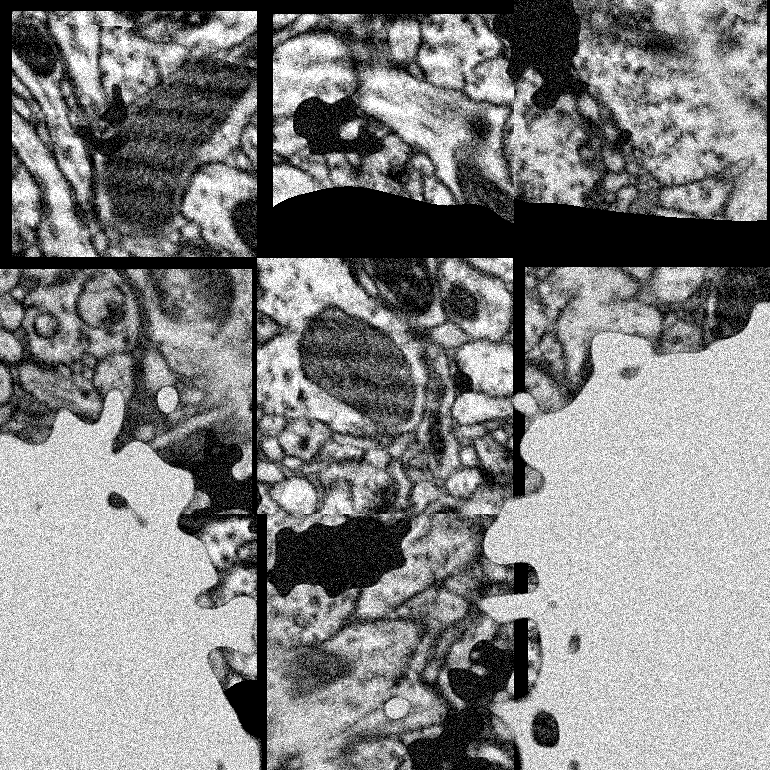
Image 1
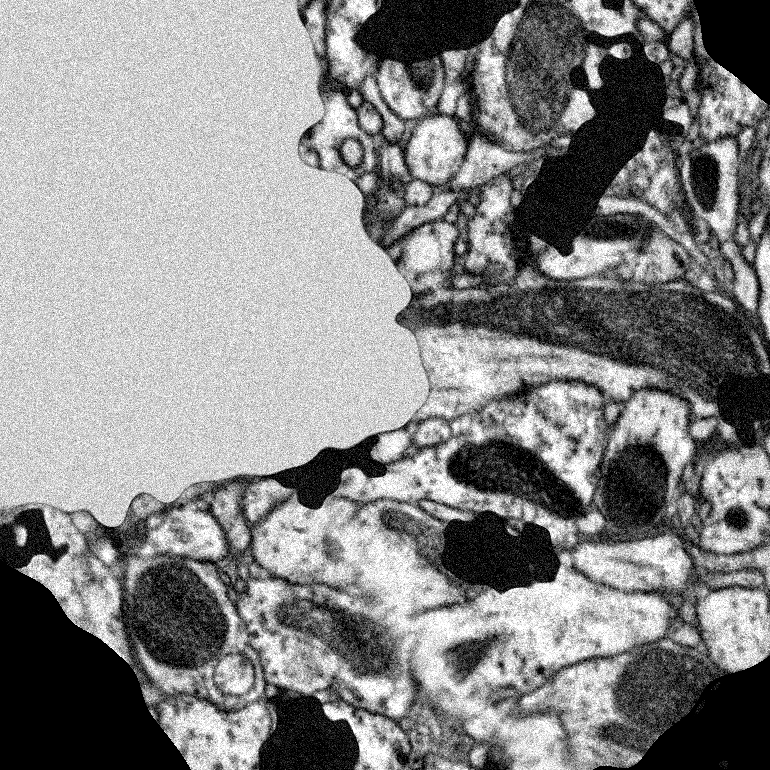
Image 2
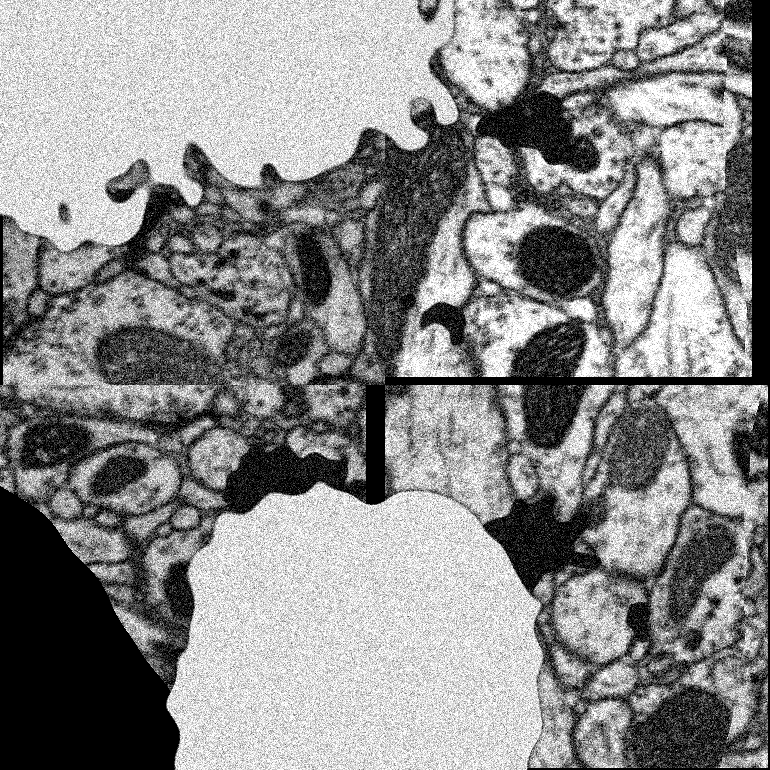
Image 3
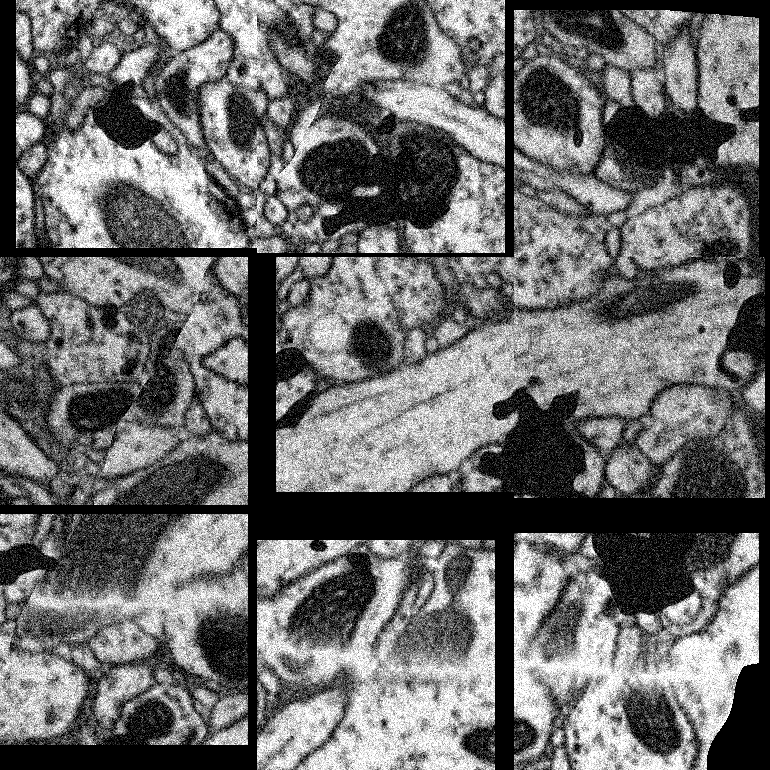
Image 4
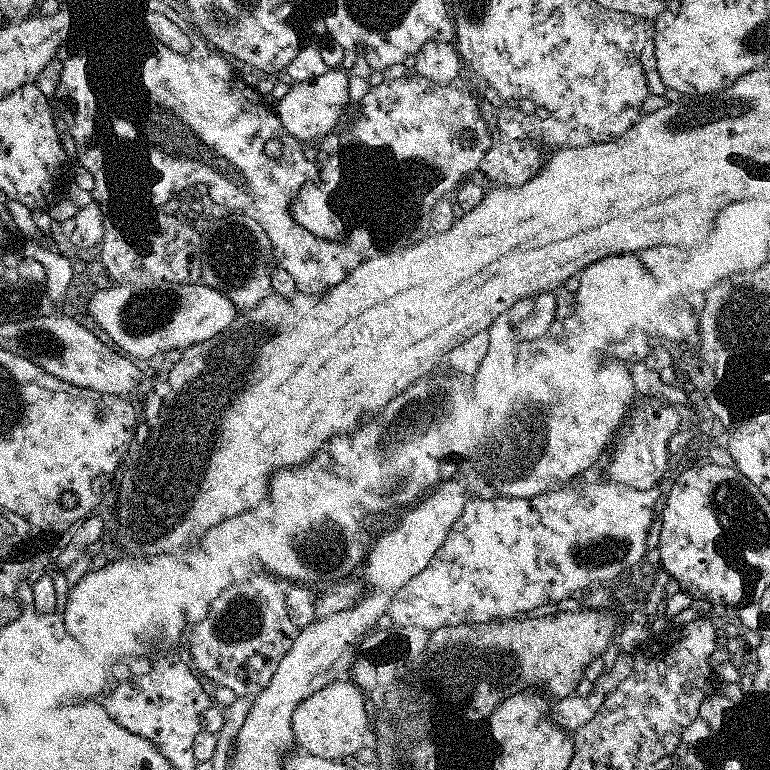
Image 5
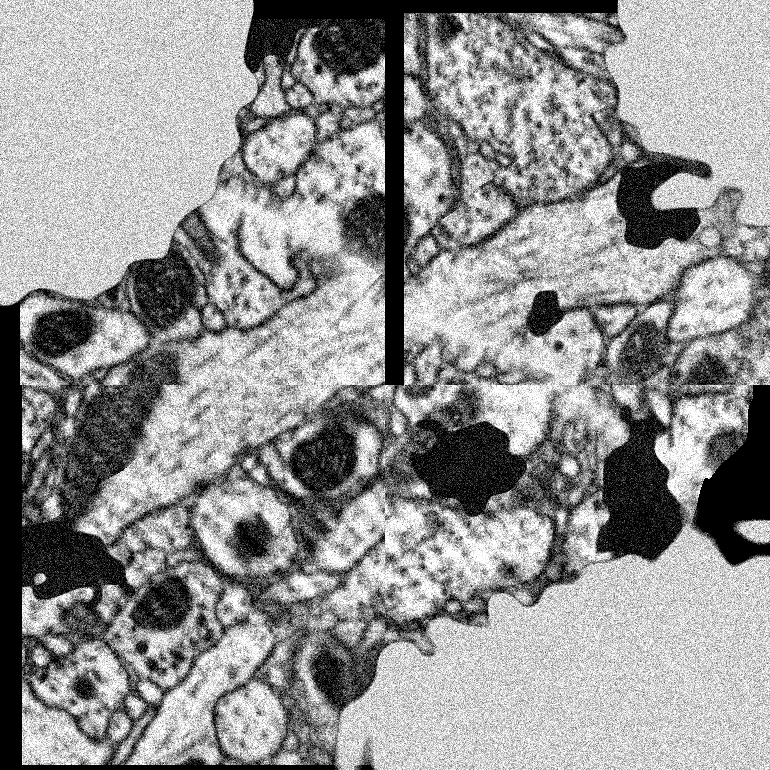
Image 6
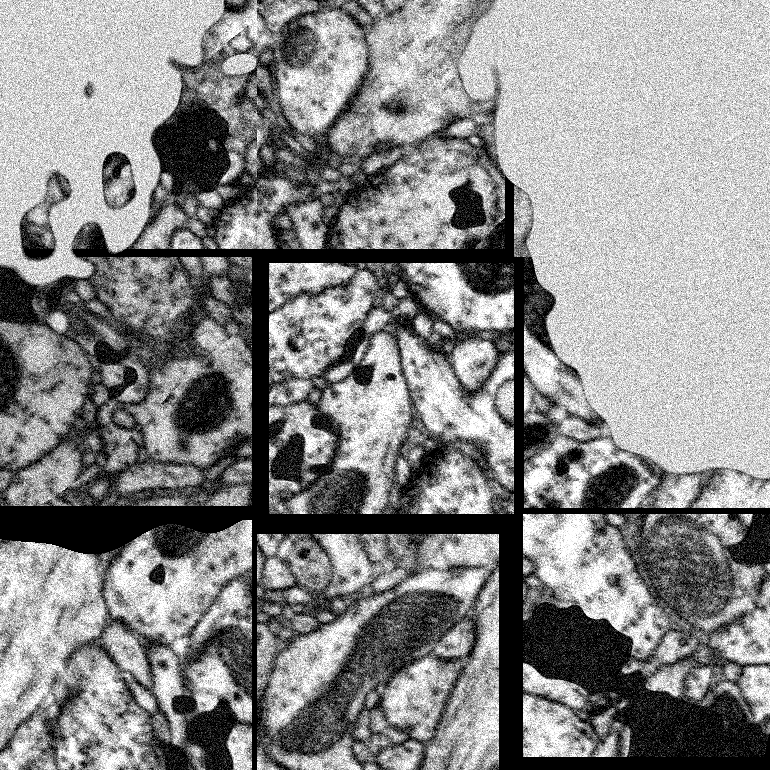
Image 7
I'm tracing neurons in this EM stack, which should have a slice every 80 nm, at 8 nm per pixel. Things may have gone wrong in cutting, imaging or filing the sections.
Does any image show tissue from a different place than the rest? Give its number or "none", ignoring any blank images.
none

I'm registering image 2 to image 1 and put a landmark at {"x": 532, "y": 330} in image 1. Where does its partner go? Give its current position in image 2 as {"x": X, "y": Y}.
{"x": 353, "y": 486}

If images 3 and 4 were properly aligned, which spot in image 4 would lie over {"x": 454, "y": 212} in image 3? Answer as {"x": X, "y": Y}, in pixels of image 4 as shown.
{"x": 150, "y": 584}

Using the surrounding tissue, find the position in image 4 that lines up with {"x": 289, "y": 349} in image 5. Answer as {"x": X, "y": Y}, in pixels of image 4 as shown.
{"x": 226, "y": 483}

